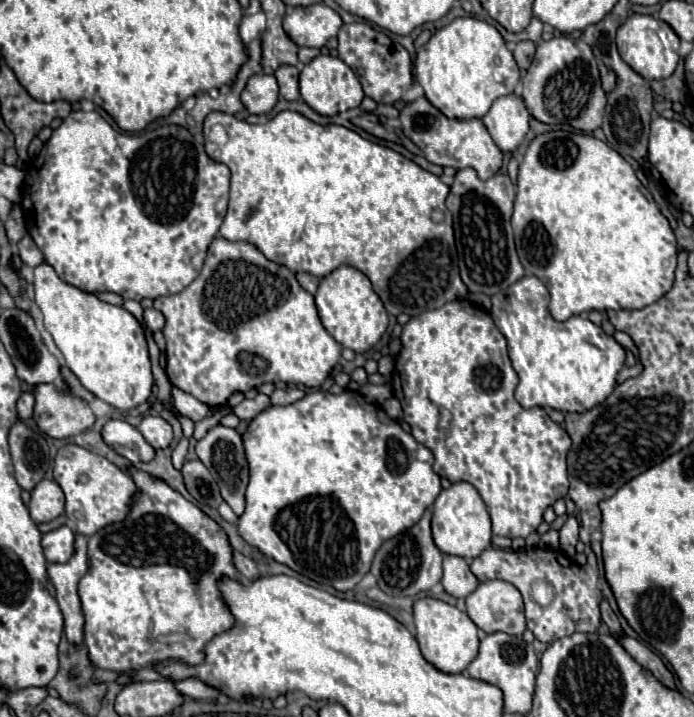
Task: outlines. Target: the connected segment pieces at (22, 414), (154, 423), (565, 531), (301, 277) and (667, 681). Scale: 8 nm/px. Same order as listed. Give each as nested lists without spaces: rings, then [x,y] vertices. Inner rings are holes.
[[[24,392],[23,396],[21,396],[21,400],[17,402],[17,408],[19,415],[18,417],[21,419],[31,419],[33,416],[35,405],[35,398],[32,393]]]
[[[143,416],[141,424],[139,424],[139,432],[143,434],[143,438],[157,450],[157,448],[167,448],[173,440],[173,430],[171,424],[167,420],[163,420],[161,416]]]
[[[569,516],[567,522],[563,524],[563,528],[559,530],[559,542],[561,542],[561,550],[573,558],[575,556],[575,544],[579,540],[579,524],[575,520],[575,516]]]
[[[299,272],[299,274],[297,274],[297,280],[299,280],[299,284],[301,284],[301,286],[303,286],[307,292],[311,292],[311,294],[315,294],[315,292],[317,292],[319,280],[317,280],[315,276],[305,274],[305,272]]]
[[[625,634],[619,636],[617,640],[619,640],[619,644],[621,644],[643,668],[649,668],[651,674],[653,674],[661,684],[665,684],[665,686],[669,686],[669,688],[675,688],[673,674],[665,668],[665,664],[661,662],[661,658],[659,658],[655,652],[651,652],[647,646],[643,646],[641,642],[637,642],[635,638],[625,636]]]

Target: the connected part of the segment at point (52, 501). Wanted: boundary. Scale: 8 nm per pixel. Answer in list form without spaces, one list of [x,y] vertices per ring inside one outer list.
[[[41,480],[31,490],[31,502],[29,512],[35,524],[43,524],[49,520],[55,520],[65,512],[65,496],[63,490],[53,480]]]

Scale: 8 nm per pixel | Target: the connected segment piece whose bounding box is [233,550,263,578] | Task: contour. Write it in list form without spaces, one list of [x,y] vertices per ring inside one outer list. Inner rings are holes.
[[[233,550],[233,566],[239,570],[239,574],[241,574],[243,578],[253,578],[253,574],[263,574],[251,558],[239,554],[237,550]]]

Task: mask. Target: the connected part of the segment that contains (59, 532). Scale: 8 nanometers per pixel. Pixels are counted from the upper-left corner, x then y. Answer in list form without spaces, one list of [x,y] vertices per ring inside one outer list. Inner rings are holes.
[[[69,526],[51,530],[51,532],[43,534],[43,538],[41,538],[43,554],[49,564],[67,562],[73,556],[73,544],[75,544],[75,532]]]

